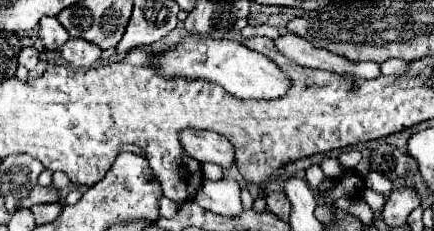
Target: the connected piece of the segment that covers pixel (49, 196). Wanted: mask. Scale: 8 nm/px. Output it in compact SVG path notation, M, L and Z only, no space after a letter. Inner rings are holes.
M34 186L32 192L30 192L30 196L20 202L20 208L30 208L30 206L40 204L40 202L58 202L58 190L54 186L52 188Z

